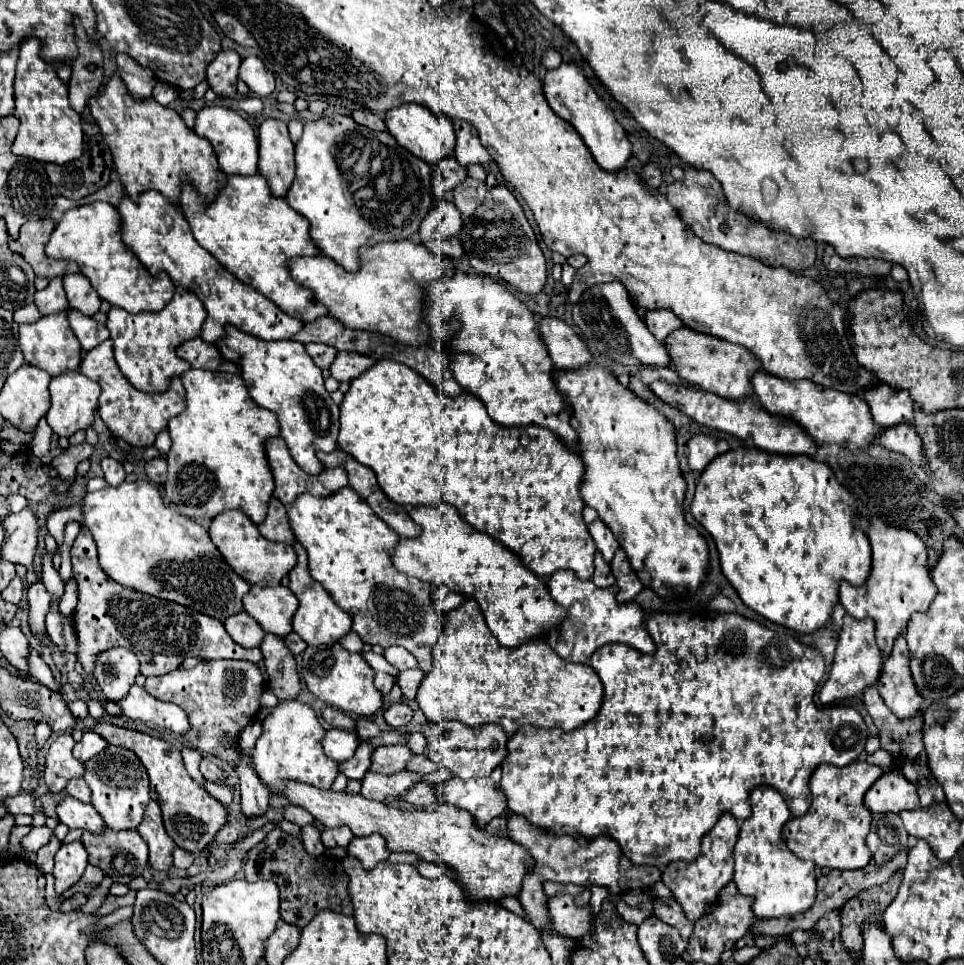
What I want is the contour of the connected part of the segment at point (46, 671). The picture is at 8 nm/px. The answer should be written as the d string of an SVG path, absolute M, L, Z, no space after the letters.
M29 647L29 675L31 675L31 679L39 679L43 685L47 685L53 691L59 689L59 685L53 679L51 669L47 667L47 663L39 657L39 653L33 647Z

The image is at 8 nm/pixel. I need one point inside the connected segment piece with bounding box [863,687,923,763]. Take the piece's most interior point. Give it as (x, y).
(903, 738)

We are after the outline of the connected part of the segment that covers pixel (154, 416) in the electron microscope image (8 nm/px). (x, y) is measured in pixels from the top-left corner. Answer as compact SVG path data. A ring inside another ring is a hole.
M111 339L103 341L95 349L87 351L85 359L81 361L79 371L101 385L99 415L105 421L105 425L111 429L111 433L125 439L129 445L137 445L137 447L153 445L157 433L167 427L169 419L179 415L185 409L185 401L183 401L185 389L183 389L179 377L171 377L169 379L169 389L163 391L163 393L143 393L143 391L135 389L123 377L123 373L119 371L117 363L113 359L113 341Z

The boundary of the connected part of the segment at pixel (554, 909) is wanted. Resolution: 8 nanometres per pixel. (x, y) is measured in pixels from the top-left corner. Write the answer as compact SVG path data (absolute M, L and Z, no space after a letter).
M571 895L551 897L547 901L547 909L549 909L551 925L559 935L580 939L589 933L591 929L589 909L577 909Z

